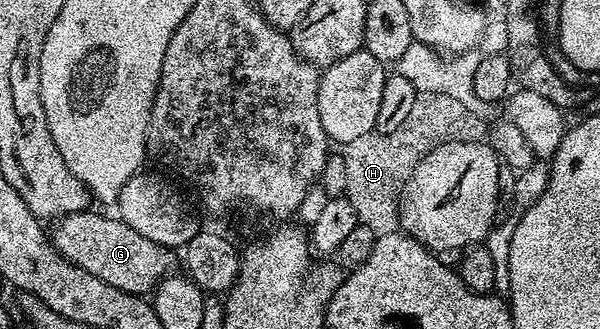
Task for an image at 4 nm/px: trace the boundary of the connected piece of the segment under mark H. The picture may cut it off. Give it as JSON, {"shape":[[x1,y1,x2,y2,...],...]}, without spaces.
{"shape":[[416,92,412,110,403,124,392,133,371,132,344,144,346,198,353,205,359,223,373,229,376,236,392,234,399,227,401,188,413,170,433,149,453,140,482,142,487,123,478,112,471,111,458,99,447,94]]}

